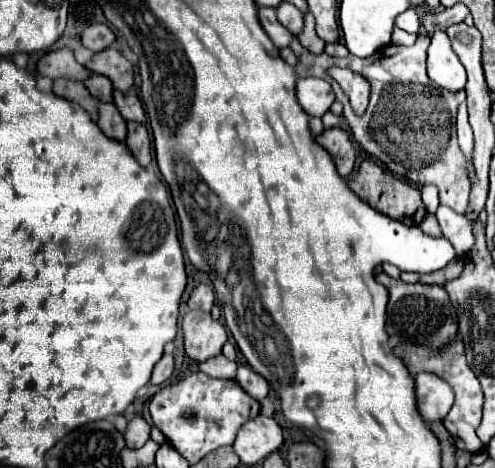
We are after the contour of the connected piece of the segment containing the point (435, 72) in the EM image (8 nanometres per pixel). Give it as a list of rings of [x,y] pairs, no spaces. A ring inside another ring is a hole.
[[[436,31],[428,49],[428,77],[442,89],[462,91],[466,87],[466,69],[452,51],[448,35]]]

